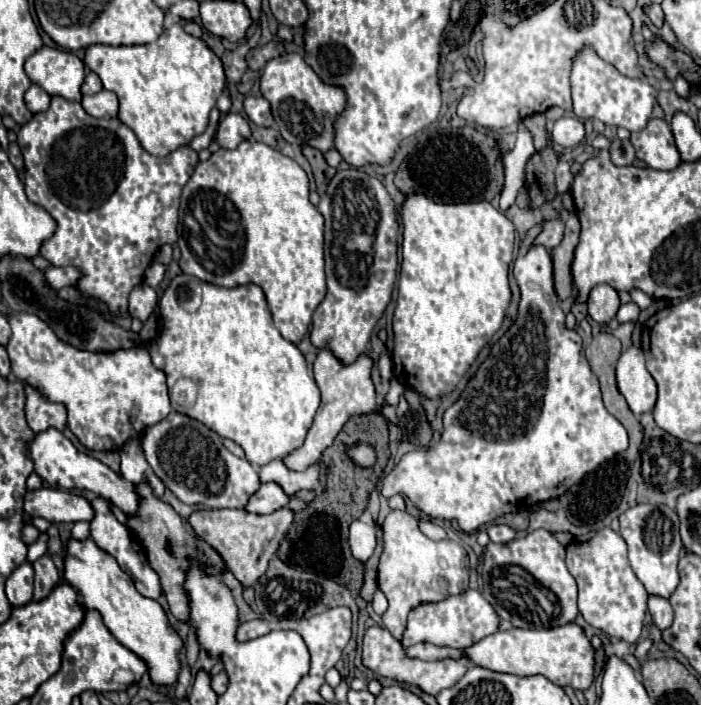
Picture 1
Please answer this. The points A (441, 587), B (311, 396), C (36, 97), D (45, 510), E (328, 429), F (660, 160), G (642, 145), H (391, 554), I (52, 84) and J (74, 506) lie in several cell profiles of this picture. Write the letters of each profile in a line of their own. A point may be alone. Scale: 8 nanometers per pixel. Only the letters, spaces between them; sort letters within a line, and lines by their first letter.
A H
B
C
D J
E
F G
I

